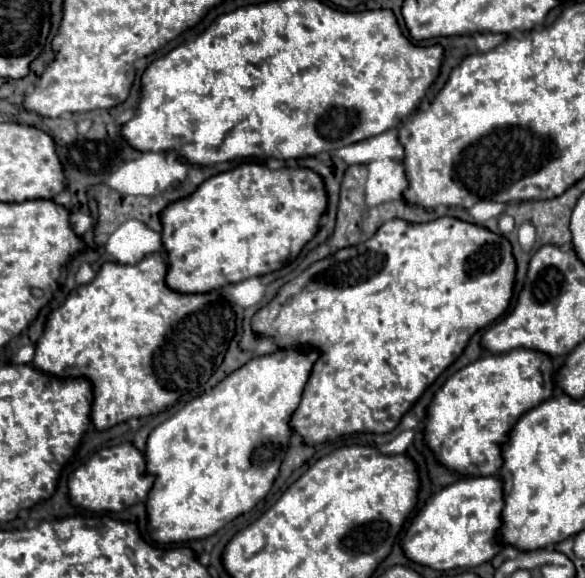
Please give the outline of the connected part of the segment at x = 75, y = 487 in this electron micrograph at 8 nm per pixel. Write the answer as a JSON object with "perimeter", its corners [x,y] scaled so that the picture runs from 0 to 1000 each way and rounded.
{"perimeter":[[[203,768],[162,782],[115,830],[118,865],[125,875],[152,886],[207,886],[210,875],[248,869],[262,827],[248,820],[248,792],[227,768]]]}

